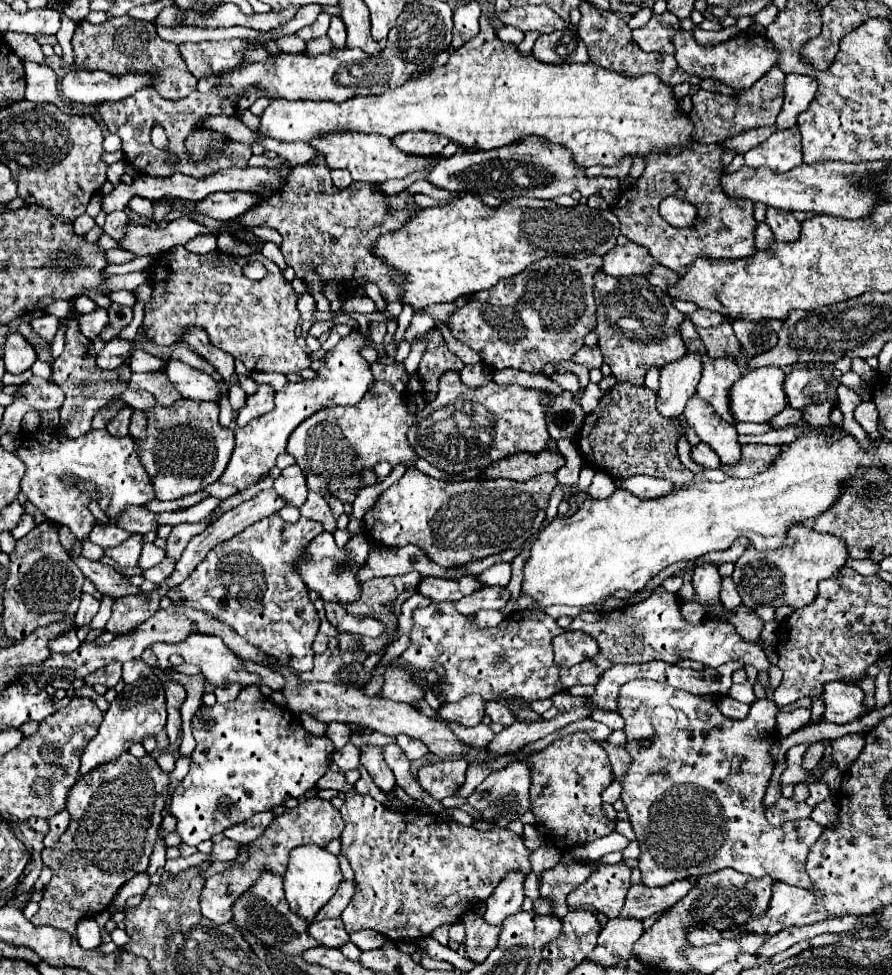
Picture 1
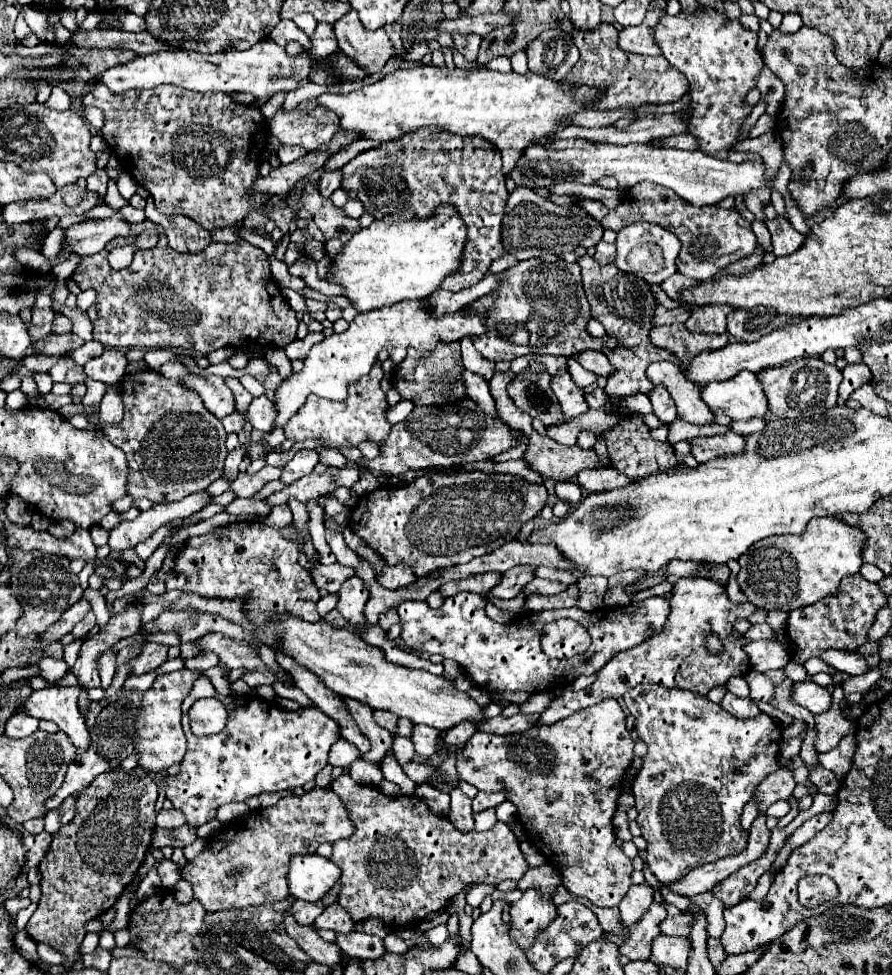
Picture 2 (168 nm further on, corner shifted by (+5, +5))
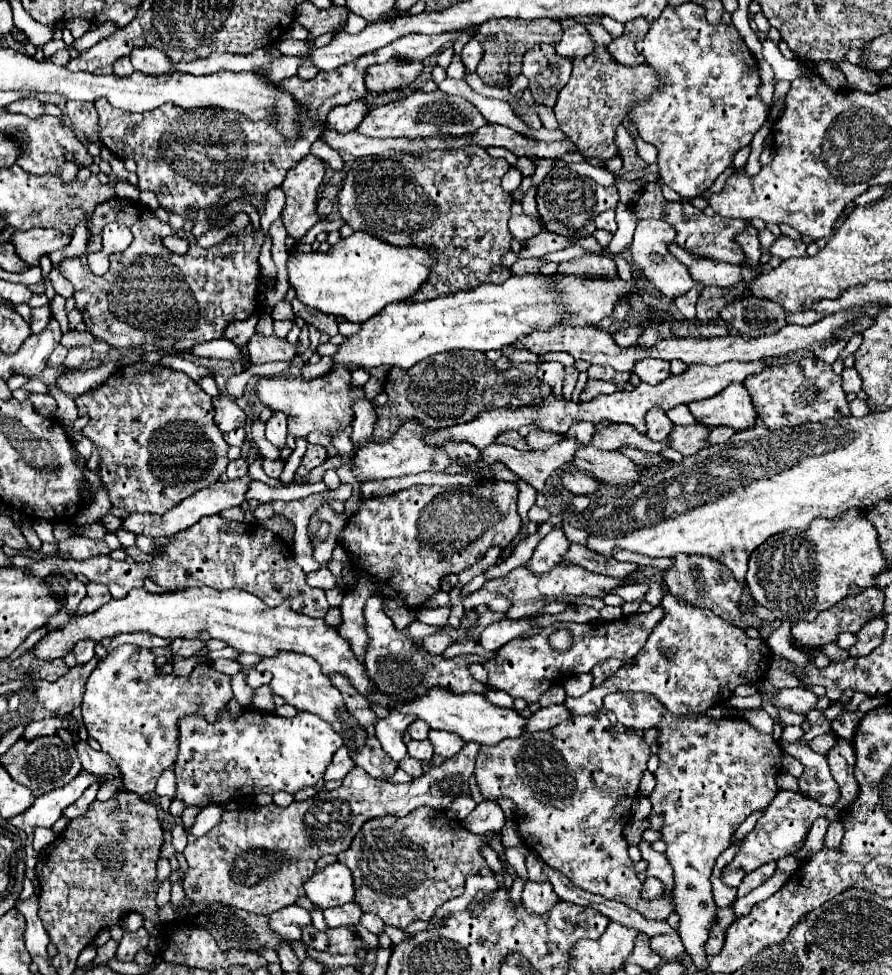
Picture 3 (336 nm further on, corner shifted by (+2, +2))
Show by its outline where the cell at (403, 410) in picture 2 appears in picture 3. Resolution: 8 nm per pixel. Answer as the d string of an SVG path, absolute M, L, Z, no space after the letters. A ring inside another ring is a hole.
M356 400L354 402L354 422L352 422L352 442L362 448L370 442L374 426L376 426L376 410L368 400Z

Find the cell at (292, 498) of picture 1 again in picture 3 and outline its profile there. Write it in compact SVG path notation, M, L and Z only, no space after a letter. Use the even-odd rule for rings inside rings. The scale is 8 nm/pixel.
M308 446L298 470L296 470L296 476L306 476L312 468L320 466L322 462L326 460L326 448L324 446Z

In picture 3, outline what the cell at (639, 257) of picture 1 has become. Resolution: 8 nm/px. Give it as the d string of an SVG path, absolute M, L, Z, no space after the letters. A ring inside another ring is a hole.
M638 220L634 242L630 246L630 262L634 264L634 268L656 290L660 290L662 296L666 296L668 300L672 300L674 296L678 296L682 292L688 292L690 286L694 286L694 280L690 278L690 274L686 270L686 264L678 262L668 250L668 246L674 244L674 238L676 238L674 228L664 220Z

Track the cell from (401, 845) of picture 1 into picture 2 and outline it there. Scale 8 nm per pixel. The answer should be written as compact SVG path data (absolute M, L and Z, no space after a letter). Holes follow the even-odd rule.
M341 775L337 781L333 781L331 789L343 799L355 823L355 833L349 839L335 841L331 855L331 861L339 865L343 871L339 901L341 907L345 907L351 913L353 921L379 917L393 931L417 927L419 921L423 921L431 913L443 911L449 899L463 891L469 883L477 881L499 885L505 879L519 881L523 873L529 869L519 849L519 843L515 841L515 835L501 821L497 821L489 831L483 833L463 833L455 829L447 817L433 815L427 809L427 803L419 801L419 797L415 795L387 797L371 785L355 783L349 775Z

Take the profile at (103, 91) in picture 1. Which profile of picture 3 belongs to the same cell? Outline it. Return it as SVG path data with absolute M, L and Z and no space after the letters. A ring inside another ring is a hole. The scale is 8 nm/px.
M136 48L130 58L134 70L146 76L162 76L174 72L174 62L158 48Z

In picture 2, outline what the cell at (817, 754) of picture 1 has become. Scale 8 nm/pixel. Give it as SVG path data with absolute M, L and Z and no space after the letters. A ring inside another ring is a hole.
M779 769L779 771L771 773L769 777L765 777L753 793L759 799L757 801L759 813L765 813L769 809L769 805L775 801L781 801L781 799L789 801L793 795L793 789L795 789L795 781L793 781L789 769Z

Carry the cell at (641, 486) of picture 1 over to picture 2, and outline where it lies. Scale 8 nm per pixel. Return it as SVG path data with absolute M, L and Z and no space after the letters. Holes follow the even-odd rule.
M603 467L603 469L585 469L577 475L577 485L587 489L589 493L593 491L607 491L607 489L617 489L623 485L629 485L631 479L619 473L615 467Z

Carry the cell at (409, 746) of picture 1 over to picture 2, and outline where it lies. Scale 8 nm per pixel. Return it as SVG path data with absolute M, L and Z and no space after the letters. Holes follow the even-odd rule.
M415 725L413 727L413 745L415 745L415 751L423 757L431 757L439 751L439 737L443 737L441 731L437 729L431 729L427 725Z

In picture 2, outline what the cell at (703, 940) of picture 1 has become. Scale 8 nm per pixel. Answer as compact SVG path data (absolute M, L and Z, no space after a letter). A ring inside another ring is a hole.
M681 913L681 915L677 915L677 917L665 917L663 919L663 923L659 925L659 929L661 929L661 933L663 935L681 935L681 937L687 937L687 929L689 929L689 925L691 925L691 915L687 915L687 913Z

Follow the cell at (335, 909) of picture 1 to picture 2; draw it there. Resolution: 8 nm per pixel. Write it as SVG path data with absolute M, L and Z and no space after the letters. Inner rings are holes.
M299 899L289 909L289 913L295 917L295 921L303 927L313 925L315 919L321 915L321 911L323 911L321 903L307 903L307 901L299 901Z

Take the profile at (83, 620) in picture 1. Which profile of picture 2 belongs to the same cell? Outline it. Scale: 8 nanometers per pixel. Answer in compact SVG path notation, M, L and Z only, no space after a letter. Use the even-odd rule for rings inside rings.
M89 611L89 613L85 615L85 619L79 621L79 623L75 625L75 629L73 629L73 637L75 637L75 639L83 639L93 627L95 627L95 615L93 615L93 611Z

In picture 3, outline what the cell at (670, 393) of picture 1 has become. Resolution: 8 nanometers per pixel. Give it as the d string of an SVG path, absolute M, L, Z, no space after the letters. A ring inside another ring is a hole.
M654 406L646 414L646 426L648 426L648 432L646 432L648 438L652 438L652 440L664 440L672 432L674 422L666 416L666 410Z

